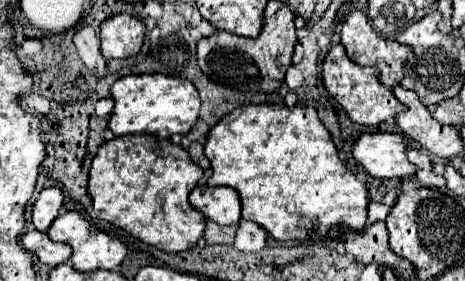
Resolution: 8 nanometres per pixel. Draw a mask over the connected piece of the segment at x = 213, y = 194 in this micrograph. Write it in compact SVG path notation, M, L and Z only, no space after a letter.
M197 186L189 202L193 208L197 208L205 218L227 226L227 224L237 224L241 220L241 202L239 194L233 188L227 186Z

